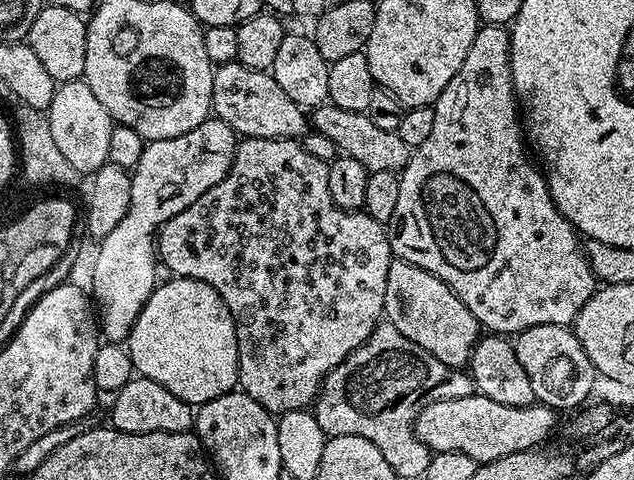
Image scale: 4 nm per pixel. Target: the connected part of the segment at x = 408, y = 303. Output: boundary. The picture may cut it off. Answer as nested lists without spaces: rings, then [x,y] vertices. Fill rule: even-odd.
[[[392,261],[389,280],[385,284],[383,312],[386,321],[391,322],[401,336],[409,336],[413,344],[425,348],[425,352],[437,356],[437,360],[446,366],[466,367],[481,337],[479,322],[473,312],[461,304],[458,296],[437,280],[437,276],[408,262]]]

